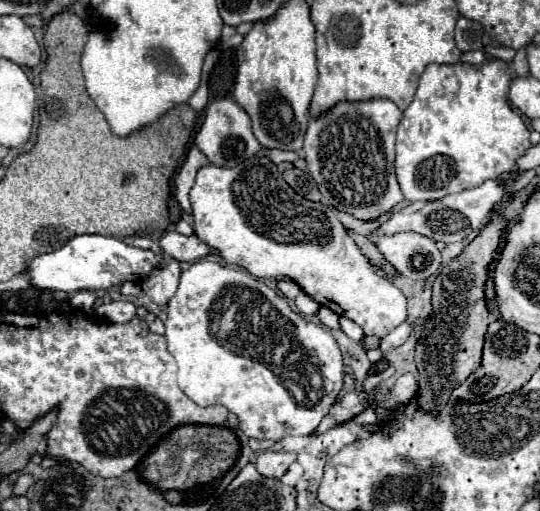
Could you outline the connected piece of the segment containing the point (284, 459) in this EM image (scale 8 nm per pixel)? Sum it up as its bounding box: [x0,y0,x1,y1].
[255,450,295,478]

